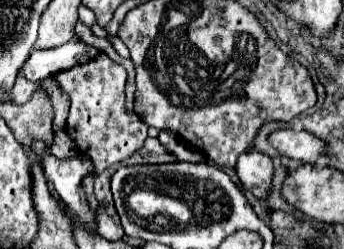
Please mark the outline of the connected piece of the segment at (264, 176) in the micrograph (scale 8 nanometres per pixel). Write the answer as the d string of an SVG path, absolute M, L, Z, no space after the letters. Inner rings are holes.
M250 151L246 155L240 155L236 163L236 173L244 189L250 189L262 201L268 199L274 177L274 163L268 155L260 151Z

